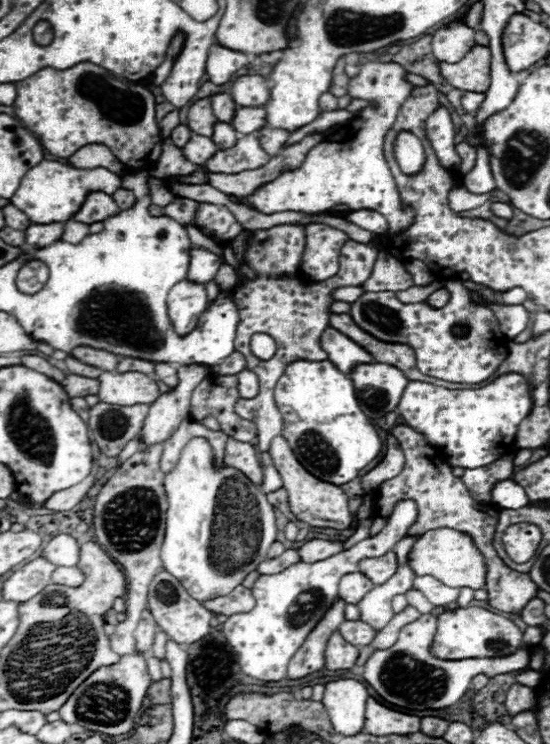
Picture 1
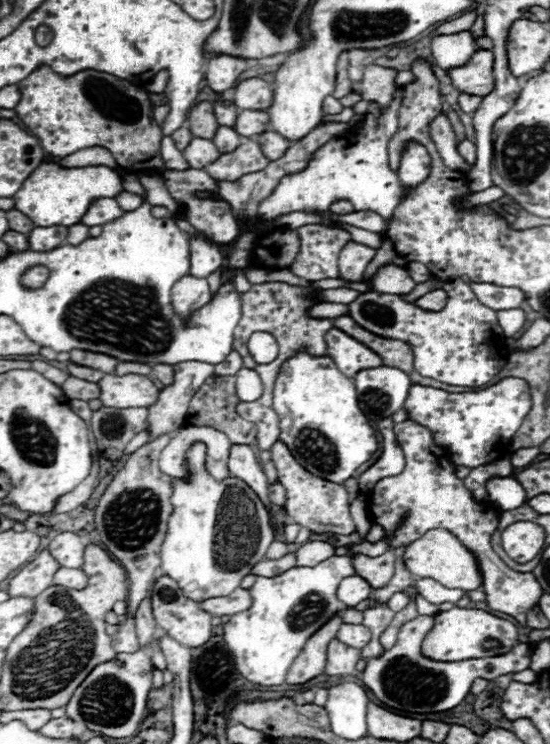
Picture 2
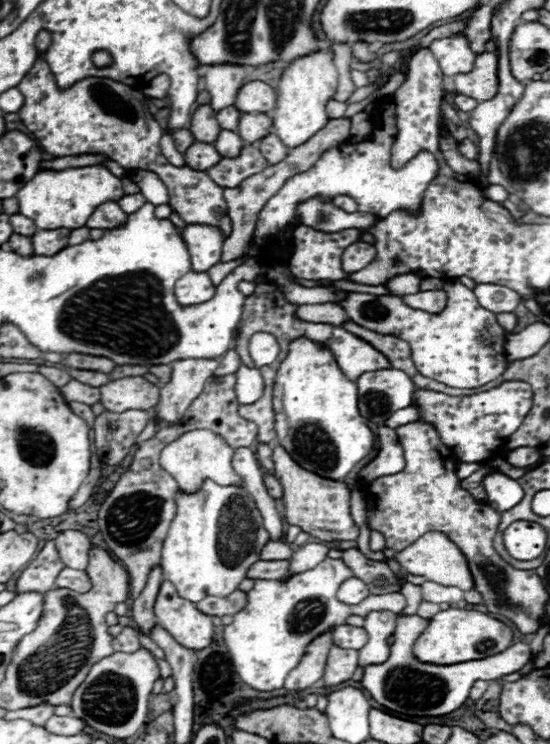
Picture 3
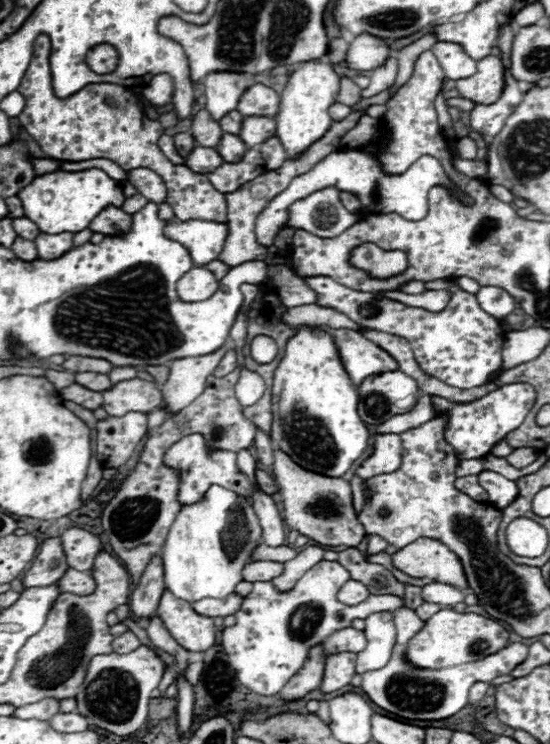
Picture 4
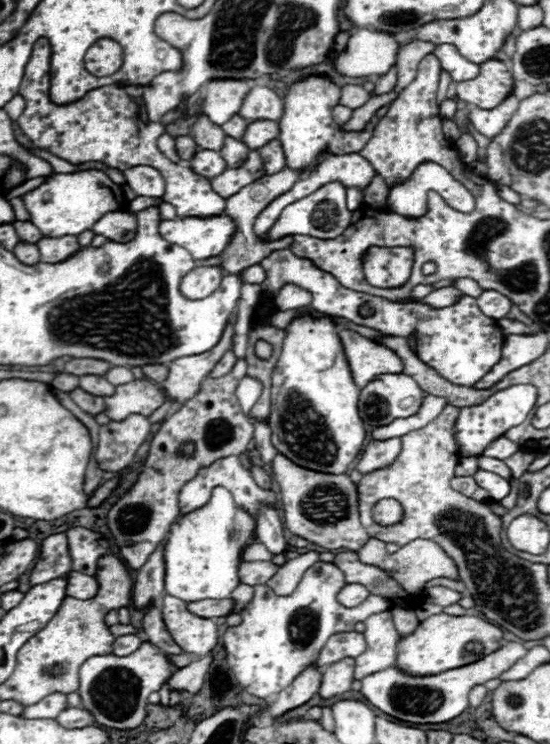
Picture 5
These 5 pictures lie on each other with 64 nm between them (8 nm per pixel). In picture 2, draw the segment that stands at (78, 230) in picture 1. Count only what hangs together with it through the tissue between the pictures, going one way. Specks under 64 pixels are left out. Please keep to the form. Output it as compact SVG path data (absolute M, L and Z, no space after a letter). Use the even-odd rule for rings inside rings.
M76 224L74 228L68 228L68 244L80 244L88 238L88 228L84 224Z

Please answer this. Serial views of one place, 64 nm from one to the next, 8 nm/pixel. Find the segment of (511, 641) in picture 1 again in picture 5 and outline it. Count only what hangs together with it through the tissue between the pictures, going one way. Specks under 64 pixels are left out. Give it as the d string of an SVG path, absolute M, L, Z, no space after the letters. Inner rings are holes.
M436 614L422 620L412 634L400 636L396 644L398 648L396 666L410 676L434 676L458 666L478 662L484 656L496 652L500 646L502 646L502 630L496 628L494 624L476 616Z

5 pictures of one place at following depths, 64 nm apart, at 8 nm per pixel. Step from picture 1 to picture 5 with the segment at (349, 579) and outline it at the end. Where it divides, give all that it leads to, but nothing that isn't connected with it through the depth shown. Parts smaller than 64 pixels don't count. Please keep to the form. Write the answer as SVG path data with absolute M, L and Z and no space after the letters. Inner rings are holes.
M346 584L342 588L342 592L338 594L338 602L346 608L354 608L354 606L362 604L368 596L370 596L370 592L362 584L350 584L350 586Z

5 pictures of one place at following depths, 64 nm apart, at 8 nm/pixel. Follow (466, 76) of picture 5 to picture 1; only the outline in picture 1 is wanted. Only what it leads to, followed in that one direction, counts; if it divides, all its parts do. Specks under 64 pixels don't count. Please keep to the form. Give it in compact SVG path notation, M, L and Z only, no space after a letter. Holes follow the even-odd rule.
M452 24L450 28L440 28L432 36L432 52L438 62L456 64L474 48L474 30L464 24Z

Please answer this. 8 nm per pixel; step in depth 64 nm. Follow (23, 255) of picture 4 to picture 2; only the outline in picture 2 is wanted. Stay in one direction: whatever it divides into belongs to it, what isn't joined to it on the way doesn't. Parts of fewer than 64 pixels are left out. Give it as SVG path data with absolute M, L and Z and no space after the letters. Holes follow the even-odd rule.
M8 232L6 234L6 240L4 240L12 250L16 252L26 252L30 250L30 244L28 244L28 236L26 234L20 234L20 232Z

